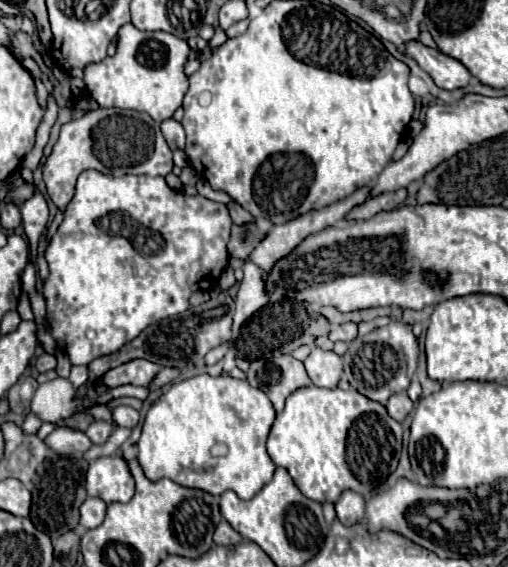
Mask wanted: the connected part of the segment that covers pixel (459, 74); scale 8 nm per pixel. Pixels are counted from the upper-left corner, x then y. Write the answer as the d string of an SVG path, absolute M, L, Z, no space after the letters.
M419 40L407 42L405 54L411 56L435 80L439 88L455 90L459 86L467 86L467 82L471 80L469 70L459 60L443 54L437 48L429 48Z

